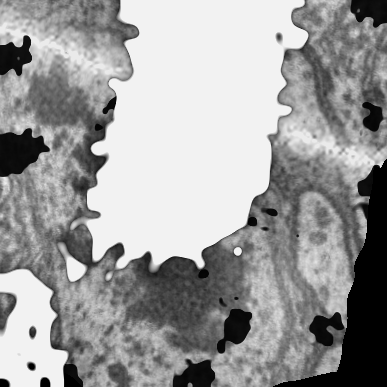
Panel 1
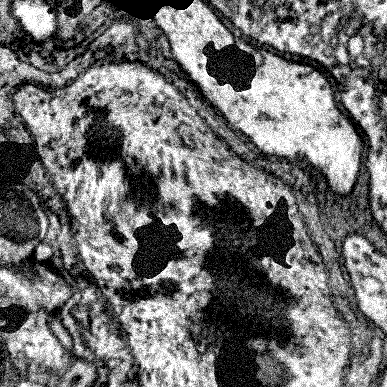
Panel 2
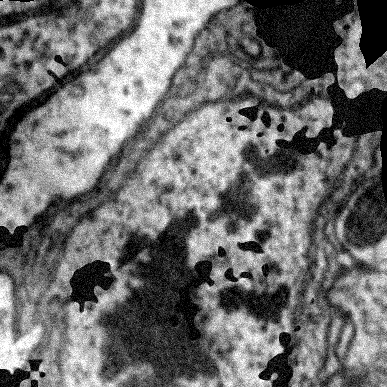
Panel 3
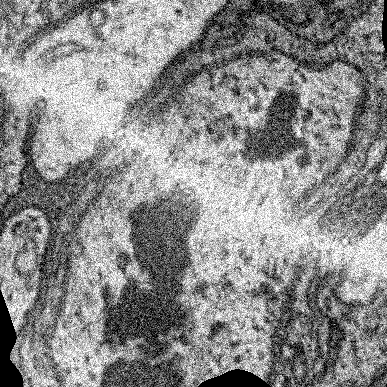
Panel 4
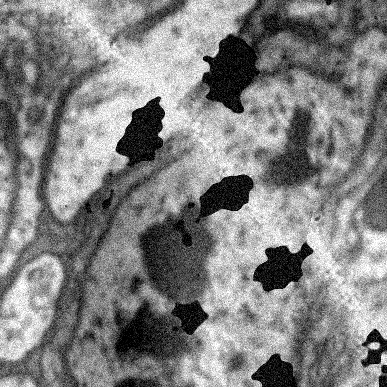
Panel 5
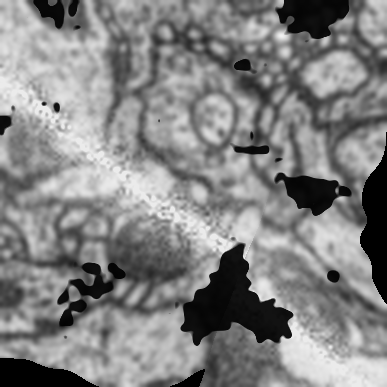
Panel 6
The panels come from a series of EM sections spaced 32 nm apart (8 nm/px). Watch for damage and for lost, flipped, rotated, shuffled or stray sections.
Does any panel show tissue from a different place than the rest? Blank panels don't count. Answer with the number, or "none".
6

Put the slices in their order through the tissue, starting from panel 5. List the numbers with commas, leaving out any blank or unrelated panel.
5, 4, 2, 3, 1

